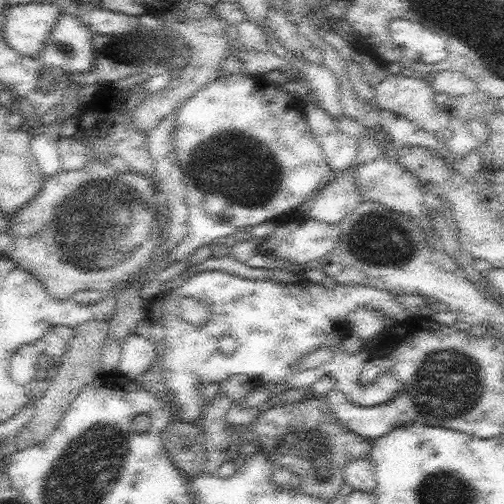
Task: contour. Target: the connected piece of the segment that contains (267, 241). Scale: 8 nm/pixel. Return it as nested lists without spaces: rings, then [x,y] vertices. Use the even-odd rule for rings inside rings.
[[[300,216],[294,222],[278,227],[270,237],[263,238],[264,244],[259,247],[261,251],[266,250],[268,254],[278,259],[286,259],[288,263],[302,267],[308,262],[320,261],[330,254],[332,250],[335,250],[338,247],[340,234],[341,227],[338,223],[319,222]]]

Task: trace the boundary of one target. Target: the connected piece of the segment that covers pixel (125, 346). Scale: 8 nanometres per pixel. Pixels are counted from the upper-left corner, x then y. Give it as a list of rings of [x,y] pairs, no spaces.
[[[130,334],[122,343],[122,354],[117,372],[132,380],[139,381],[150,366],[156,364],[156,344],[149,340]]]

